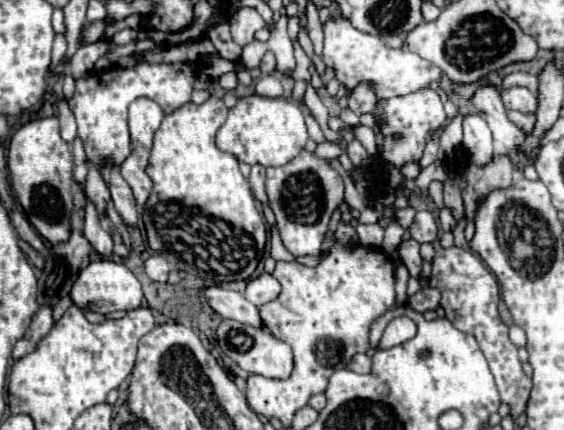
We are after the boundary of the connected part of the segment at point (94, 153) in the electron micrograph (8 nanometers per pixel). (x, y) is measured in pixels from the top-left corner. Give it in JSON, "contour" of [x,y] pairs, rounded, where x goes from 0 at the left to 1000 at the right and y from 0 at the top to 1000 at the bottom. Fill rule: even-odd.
{"contour":[[[246,147],[232,160],[186,160],[168,165],[154,184],[133,188],[133,216],[122,230],[122,249],[137,277],[140,295],[140,323],[147,328],[154,374],[165,384],[215,384],[229,356],[232,356],[232,323],[229,323],[229,295],[225,295],[225,249],[243,226],[264,226],[275,230],[285,253],[300,267],[321,244],[339,235],[342,198],[349,179],[328,179],[324,147],[303,147],[303,151],[264,151]]]}

